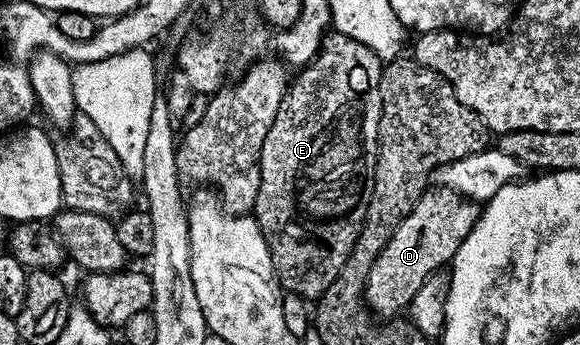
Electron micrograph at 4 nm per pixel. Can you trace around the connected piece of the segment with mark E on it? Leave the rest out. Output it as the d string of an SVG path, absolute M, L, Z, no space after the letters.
M335 30L325 35L320 43L320 51L316 57L295 73L294 79L289 83L288 91L285 92L282 102L278 106L278 114L274 114L274 126L266 134L266 142L262 142L262 154L260 155L260 185L254 205L254 215L262 234L266 238L266 246L270 250L272 265L276 271L276 278L285 293L293 292L304 297L309 302L320 299L321 294L338 278L342 266L350 258L354 250L354 242L364 225L366 210L370 206L370 198L374 190L374 174L376 173L376 155L380 149L380 115L382 114L382 94L380 93L380 74L382 71L381 60L370 48L354 38L347 37Z

